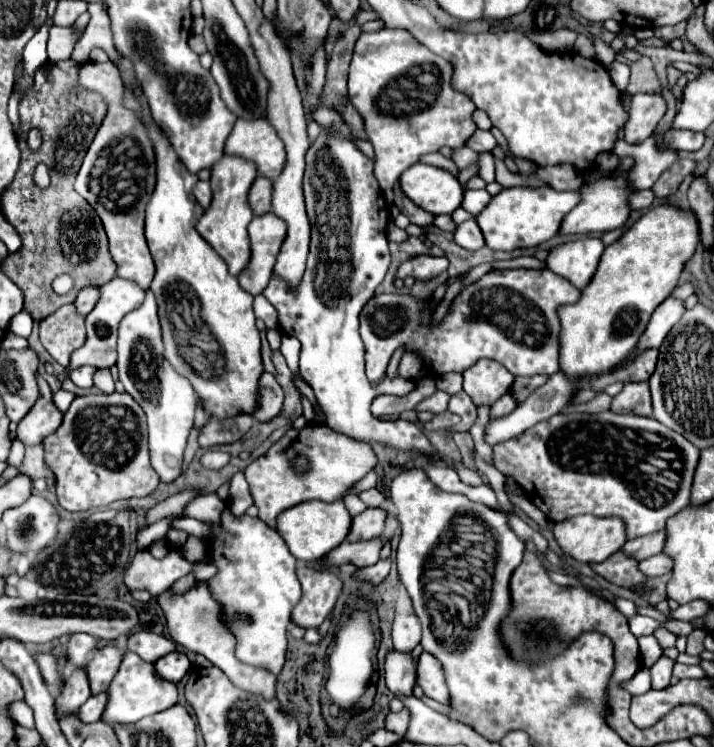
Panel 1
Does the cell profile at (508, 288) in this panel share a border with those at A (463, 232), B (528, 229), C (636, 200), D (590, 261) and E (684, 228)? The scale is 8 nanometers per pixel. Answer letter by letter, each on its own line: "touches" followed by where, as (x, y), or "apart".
A: apart
B: apart
C: apart
D: touches (564, 278)
E: touches (559, 326)

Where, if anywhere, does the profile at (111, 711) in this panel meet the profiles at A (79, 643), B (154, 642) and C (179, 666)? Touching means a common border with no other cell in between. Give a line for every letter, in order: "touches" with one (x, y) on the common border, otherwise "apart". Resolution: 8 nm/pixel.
A: apart
B: touches (139, 656)
C: touches (162, 678)

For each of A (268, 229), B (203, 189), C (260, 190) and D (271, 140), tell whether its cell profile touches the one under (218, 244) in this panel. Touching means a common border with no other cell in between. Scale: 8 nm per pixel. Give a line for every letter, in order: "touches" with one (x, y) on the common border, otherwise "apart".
A: touches (249, 246)
B: touches (212, 194)
C: touches (247, 197)
D: touches (245, 159)

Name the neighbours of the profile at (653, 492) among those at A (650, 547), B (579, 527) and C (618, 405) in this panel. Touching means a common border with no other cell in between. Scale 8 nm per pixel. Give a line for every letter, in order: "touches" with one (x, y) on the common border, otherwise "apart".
A: touches (645, 534)
B: touches (597, 517)
C: touches (628, 413)

